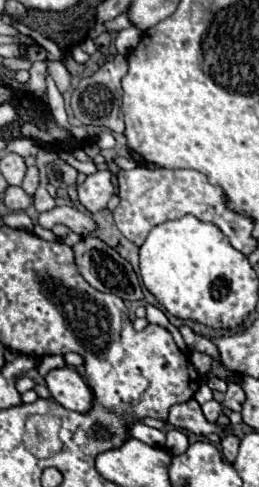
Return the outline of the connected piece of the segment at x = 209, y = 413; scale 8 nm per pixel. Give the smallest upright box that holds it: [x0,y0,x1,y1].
[202,399,222,423]

